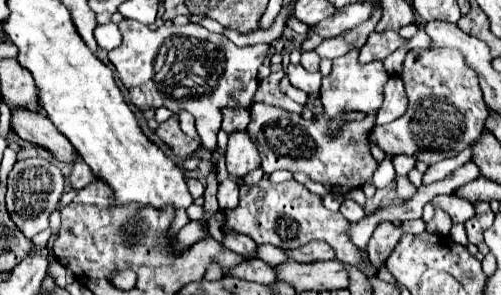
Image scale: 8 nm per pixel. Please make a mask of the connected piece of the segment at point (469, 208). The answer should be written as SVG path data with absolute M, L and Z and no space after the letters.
M437 195L437 197L433 197L431 205L443 209L451 217L453 223L465 223L475 213L473 203L469 203L465 199L459 199L455 195Z

